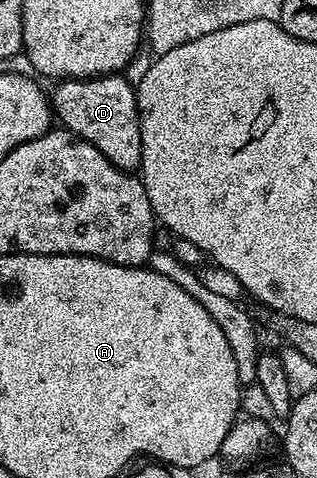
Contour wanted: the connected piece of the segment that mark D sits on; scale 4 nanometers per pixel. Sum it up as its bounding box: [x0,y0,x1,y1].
[52,74,142,173]

